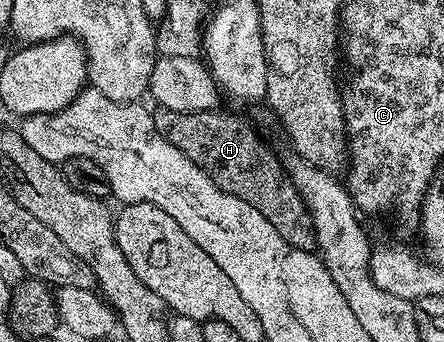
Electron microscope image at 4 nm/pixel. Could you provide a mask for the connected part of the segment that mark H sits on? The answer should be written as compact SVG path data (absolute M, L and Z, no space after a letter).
M157 108L153 112L153 121L159 134L163 134L171 146L183 150L183 154L187 154L195 166L202 168L219 190L235 194L235 198L243 198L243 202L255 206L255 210L259 210L259 214L279 230L283 242L299 250L314 251L317 239L309 208L299 190L295 190L282 157L277 157L269 149L268 142L243 117L221 111L180 112Z

